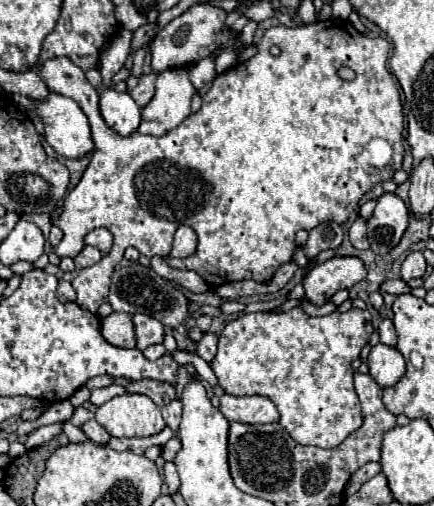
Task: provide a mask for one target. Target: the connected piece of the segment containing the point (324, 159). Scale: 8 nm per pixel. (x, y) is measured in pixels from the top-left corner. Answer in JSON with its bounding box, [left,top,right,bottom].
[41,18,403,314]

